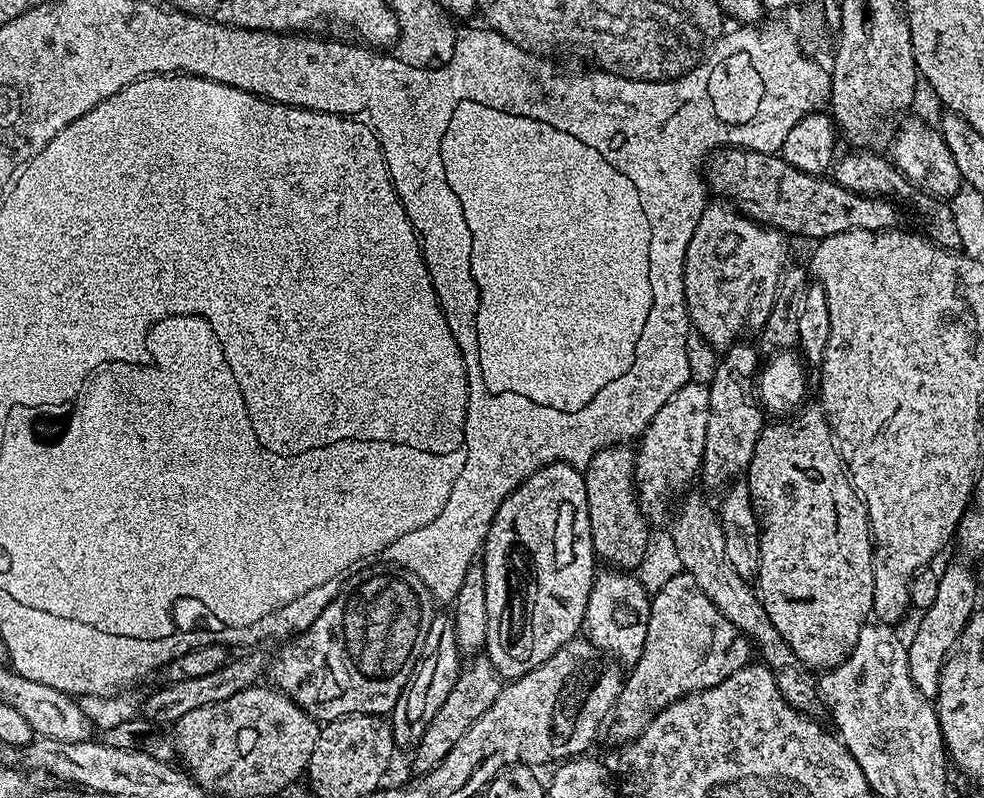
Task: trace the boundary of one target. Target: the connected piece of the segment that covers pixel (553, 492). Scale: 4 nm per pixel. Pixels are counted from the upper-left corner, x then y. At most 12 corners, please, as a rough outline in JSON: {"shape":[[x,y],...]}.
{"shape":[[547,464],[484,539],[486,655],[577,639],[598,557],[583,471]]}

